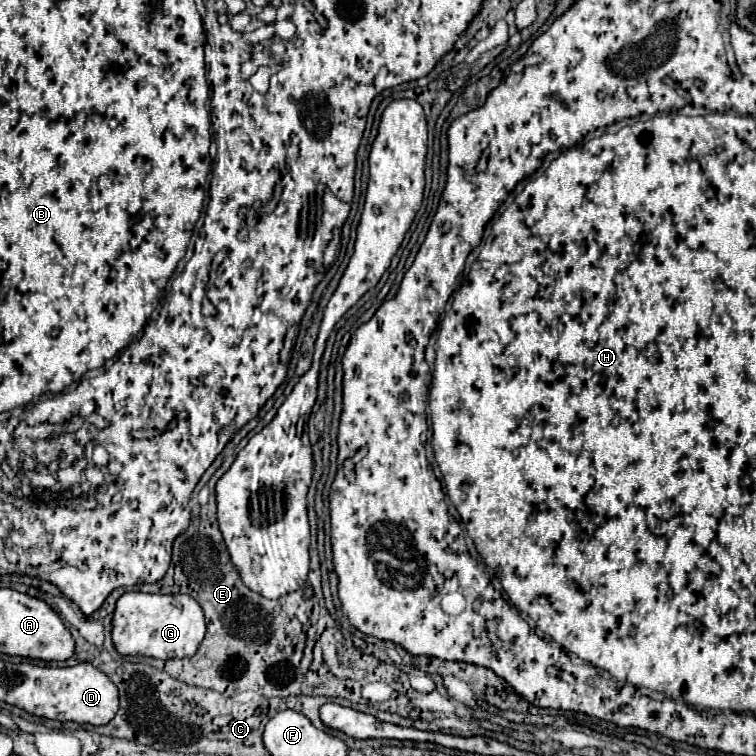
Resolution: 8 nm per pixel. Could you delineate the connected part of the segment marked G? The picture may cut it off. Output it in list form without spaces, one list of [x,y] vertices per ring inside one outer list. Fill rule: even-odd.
[[[142,591],[124,593],[114,611],[112,641],[122,655],[146,655],[156,659],[192,657],[206,635],[202,607],[190,595],[152,595]]]

